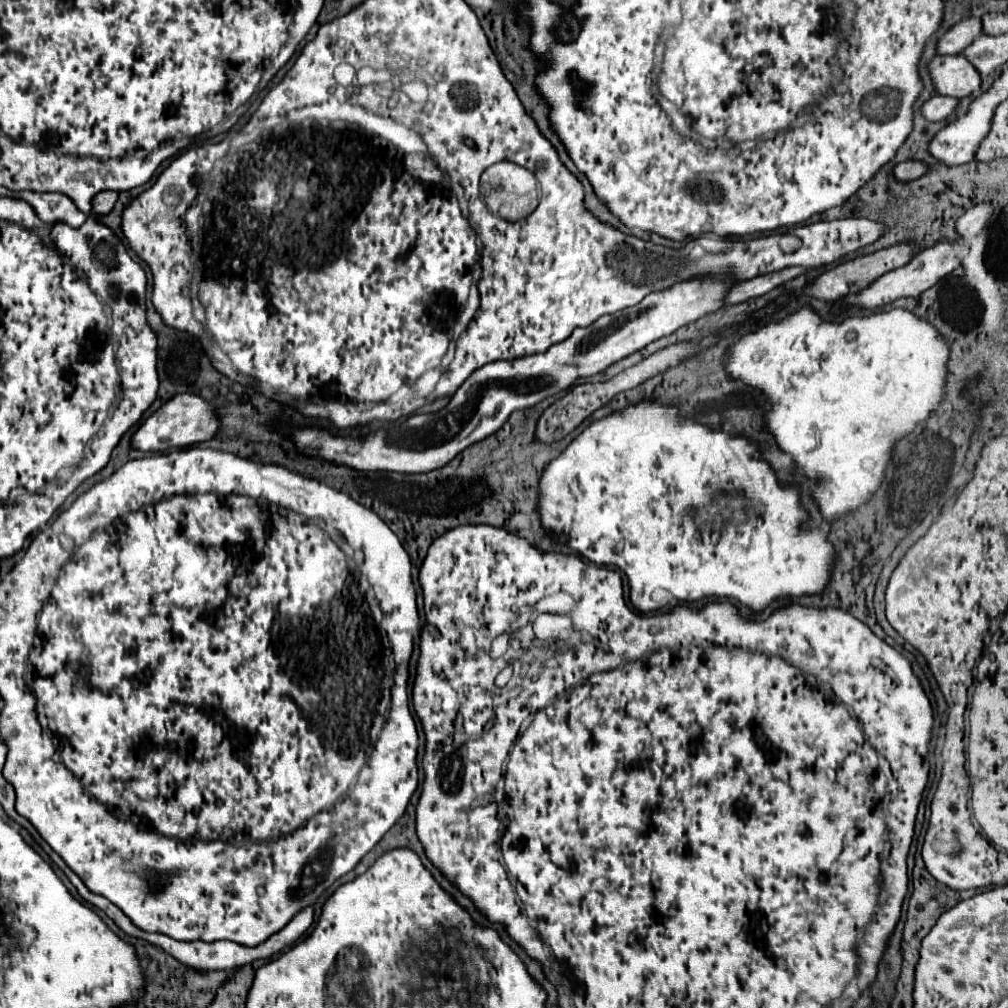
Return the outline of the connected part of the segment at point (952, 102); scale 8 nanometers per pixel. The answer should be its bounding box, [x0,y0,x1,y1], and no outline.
[921,95,959,121]

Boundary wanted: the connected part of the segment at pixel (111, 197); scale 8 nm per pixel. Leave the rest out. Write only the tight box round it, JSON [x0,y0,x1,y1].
[93,191,119,215]

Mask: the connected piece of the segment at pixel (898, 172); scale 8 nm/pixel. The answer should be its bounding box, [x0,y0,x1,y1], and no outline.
[895,161,929,181]

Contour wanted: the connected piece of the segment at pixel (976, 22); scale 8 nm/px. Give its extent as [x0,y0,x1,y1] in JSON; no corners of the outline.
[937,17,983,55]

